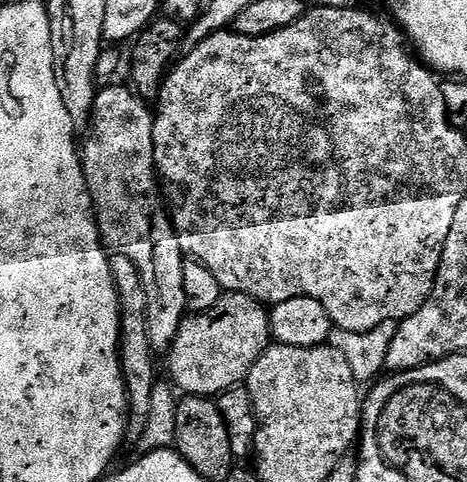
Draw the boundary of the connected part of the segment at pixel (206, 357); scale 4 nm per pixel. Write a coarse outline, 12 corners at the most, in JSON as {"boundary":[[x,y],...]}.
{"boundary":[[227,294],[182,320],[170,375],[221,396],[271,342],[257,299]]}

